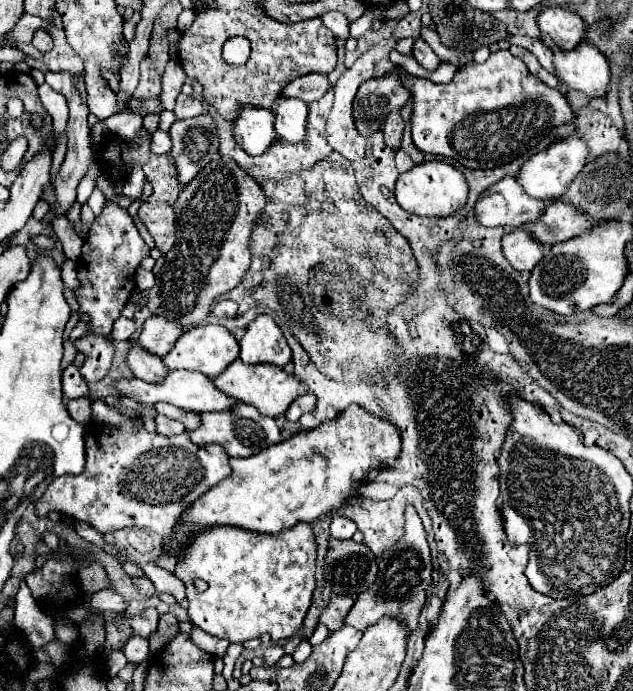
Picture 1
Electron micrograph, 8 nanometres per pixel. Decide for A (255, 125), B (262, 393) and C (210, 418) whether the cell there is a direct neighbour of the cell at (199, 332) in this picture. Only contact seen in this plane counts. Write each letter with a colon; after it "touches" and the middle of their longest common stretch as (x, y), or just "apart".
A: apart
B: touches (224, 368)
C: apart

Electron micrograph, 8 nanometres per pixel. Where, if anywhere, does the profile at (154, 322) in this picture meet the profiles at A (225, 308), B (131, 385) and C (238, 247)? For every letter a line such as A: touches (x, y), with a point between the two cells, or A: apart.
A: apart
B: apart
C: touches (170, 319)

